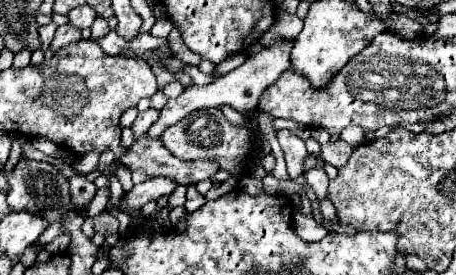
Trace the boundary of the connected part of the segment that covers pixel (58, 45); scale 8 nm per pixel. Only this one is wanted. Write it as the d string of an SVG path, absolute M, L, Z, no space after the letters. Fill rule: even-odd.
M61 25L61 27L57 29L57 33L55 33L53 43L51 43L51 51L55 53L57 49L63 49L65 45L69 45L69 43L73 43L73 41L79 41L79 39L81 39L81 31L79 31L79 29L75 29L75 27L71 27L71 25Z

